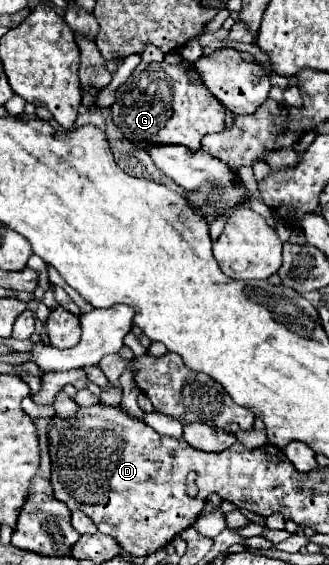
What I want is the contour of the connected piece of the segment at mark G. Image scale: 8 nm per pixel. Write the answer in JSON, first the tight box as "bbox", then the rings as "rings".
{"bbox":[110,62,224,152],"rings":[[[168,62],[140,64],[128,82],[124,82],[116,92],[116,102],[110,108],[114,124],[122,130],[126,140],[138,148],[146,146],[172,146],[182,144],[192,152],[202,150],[202,138],[206,134],[224,130],[224,108],[206,92],[202,80],[184,64],[170,66]]]}

